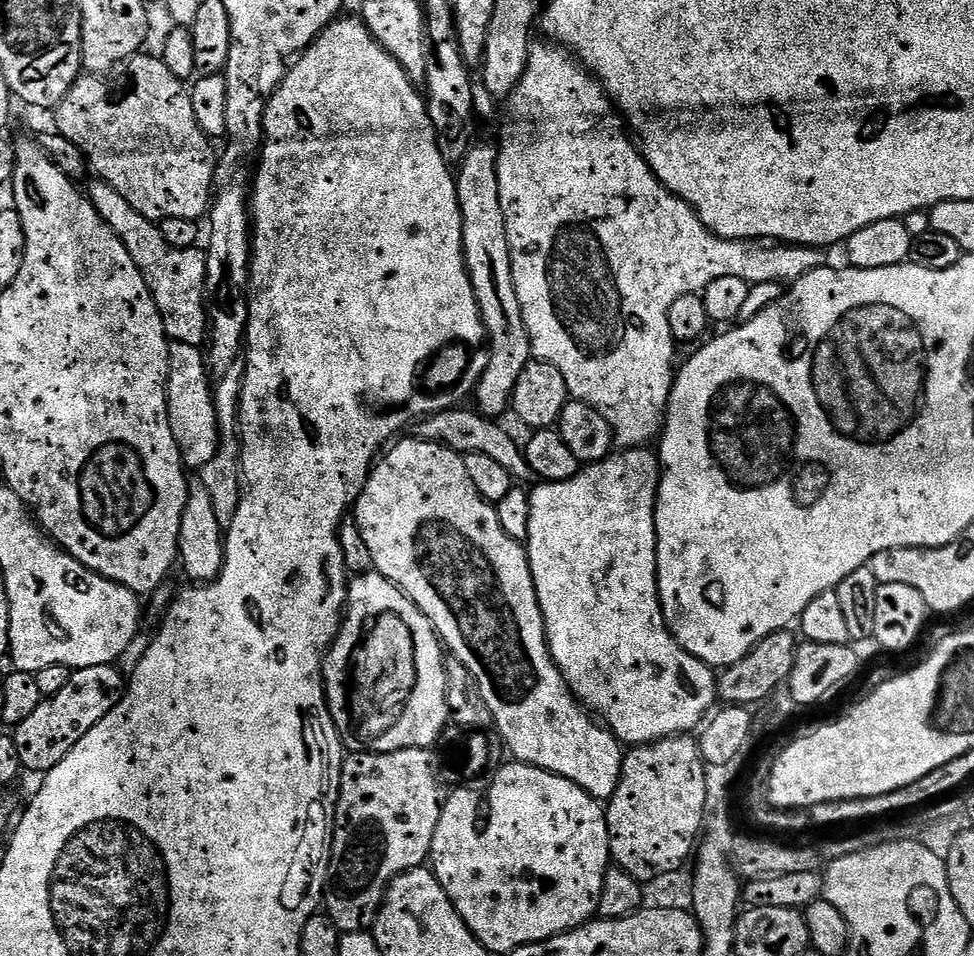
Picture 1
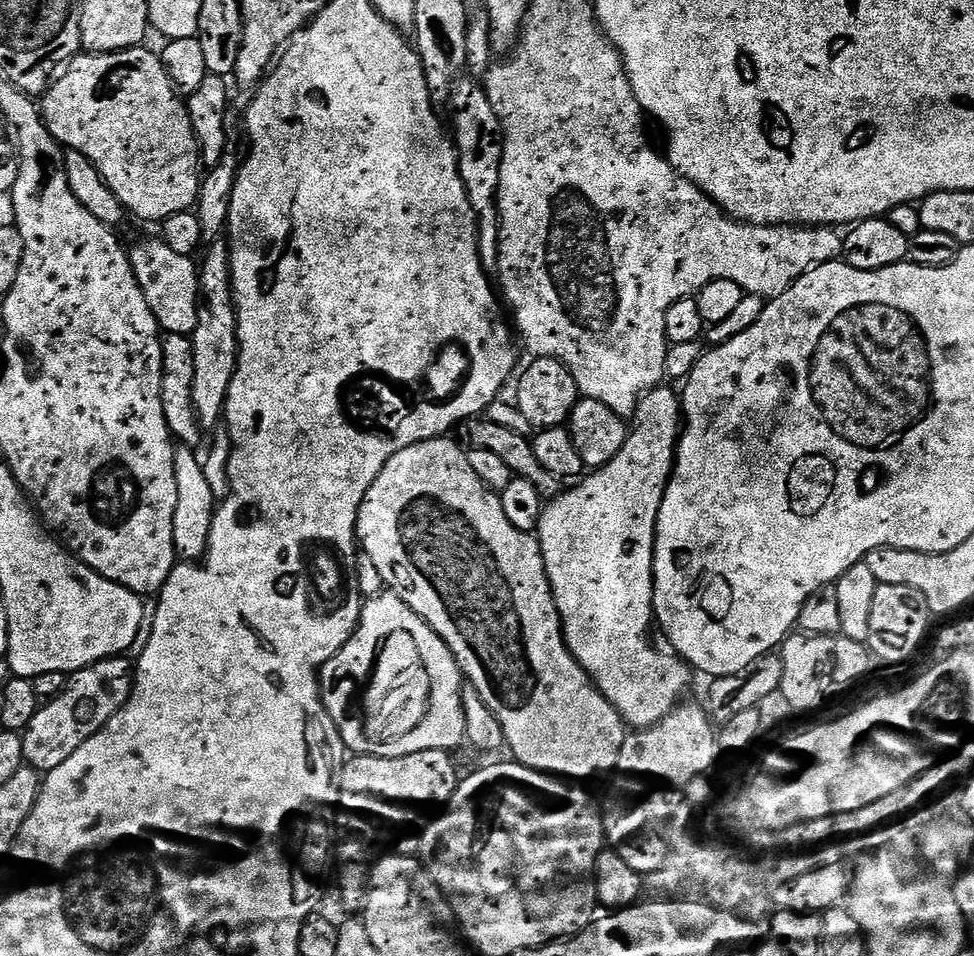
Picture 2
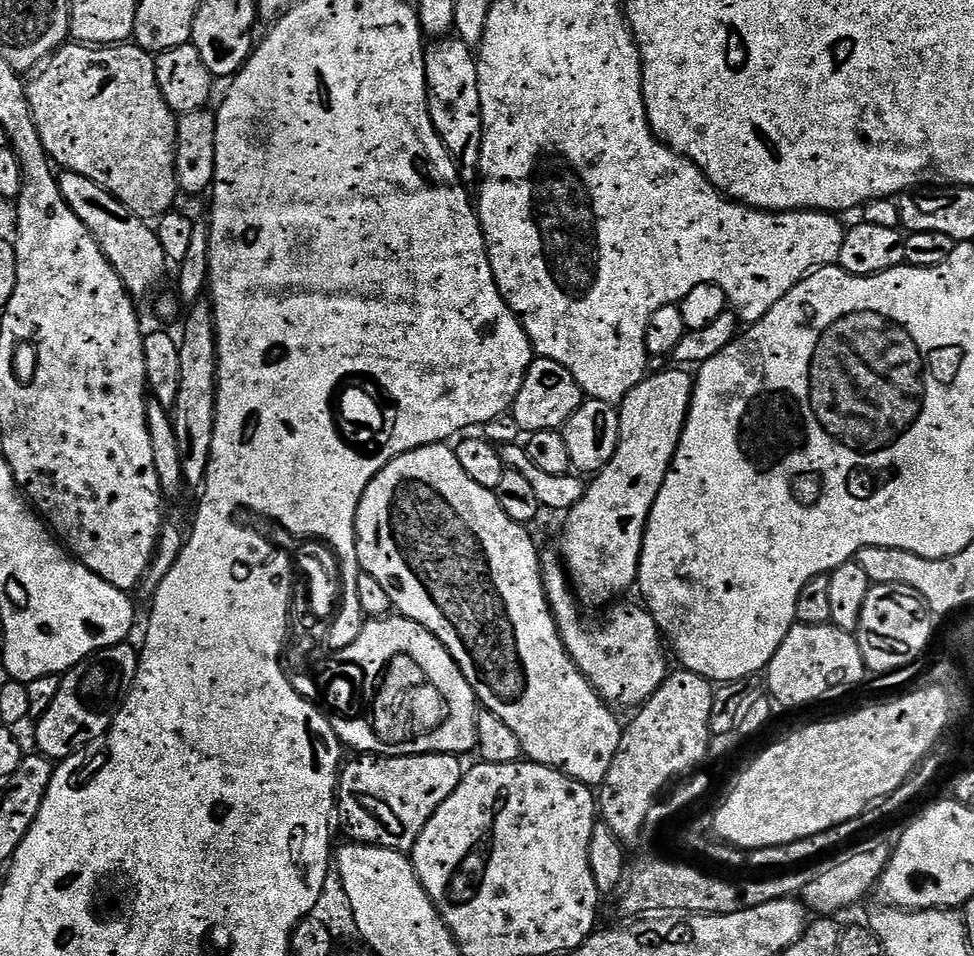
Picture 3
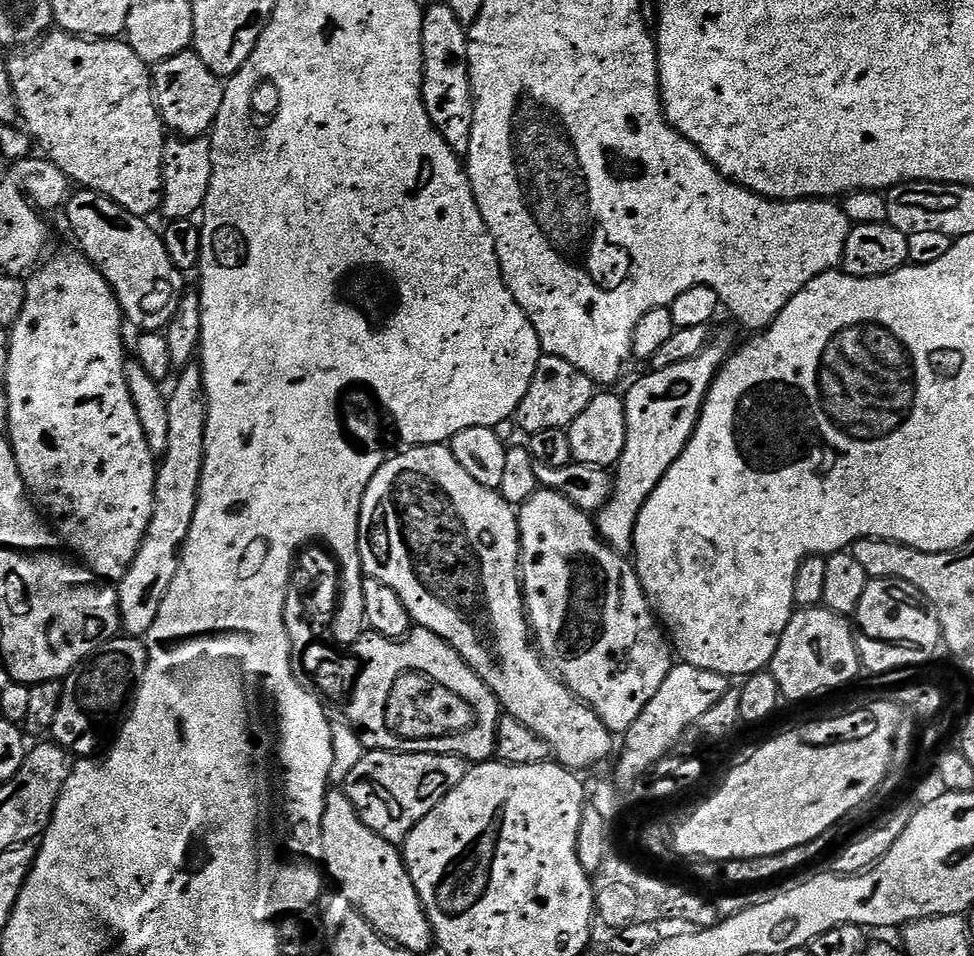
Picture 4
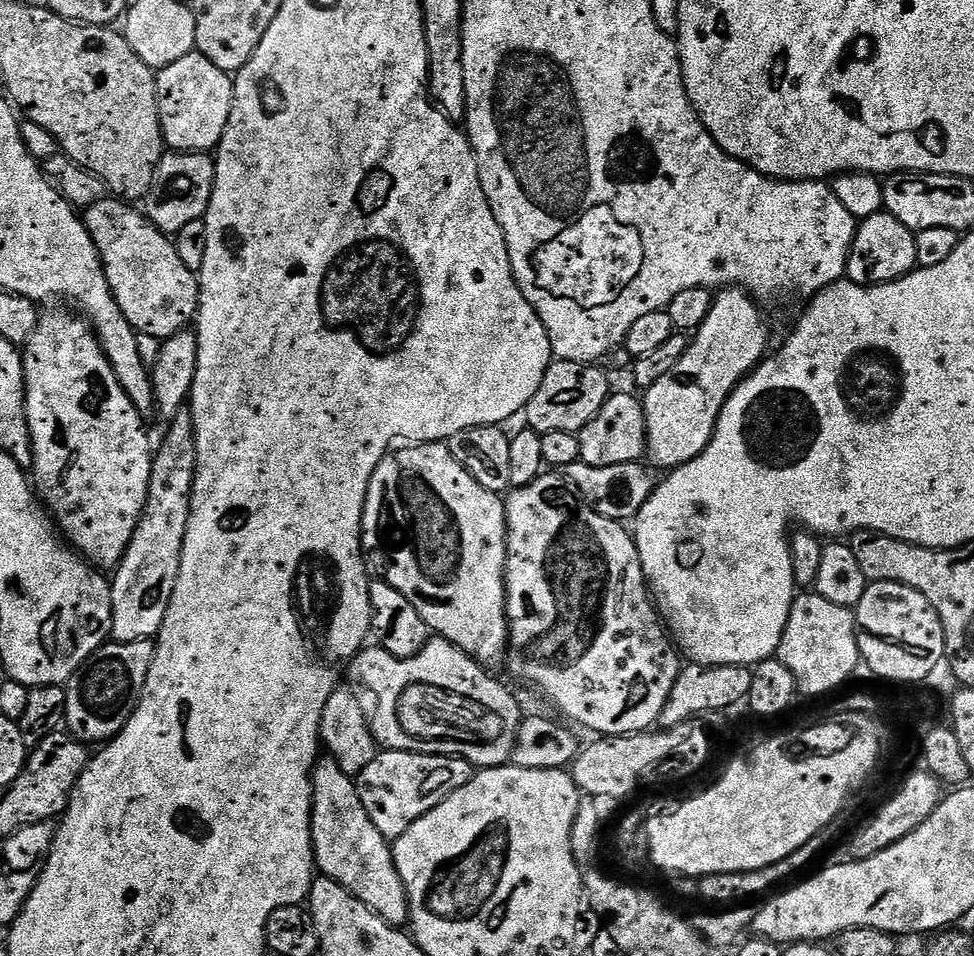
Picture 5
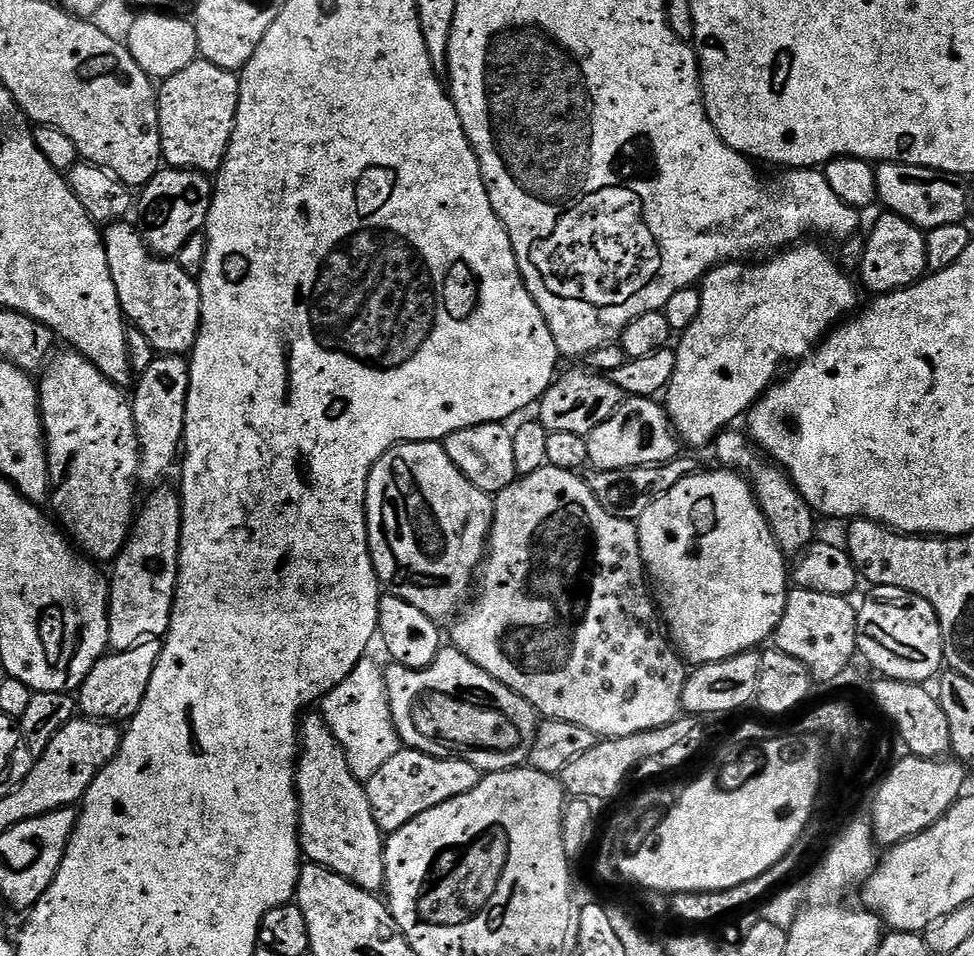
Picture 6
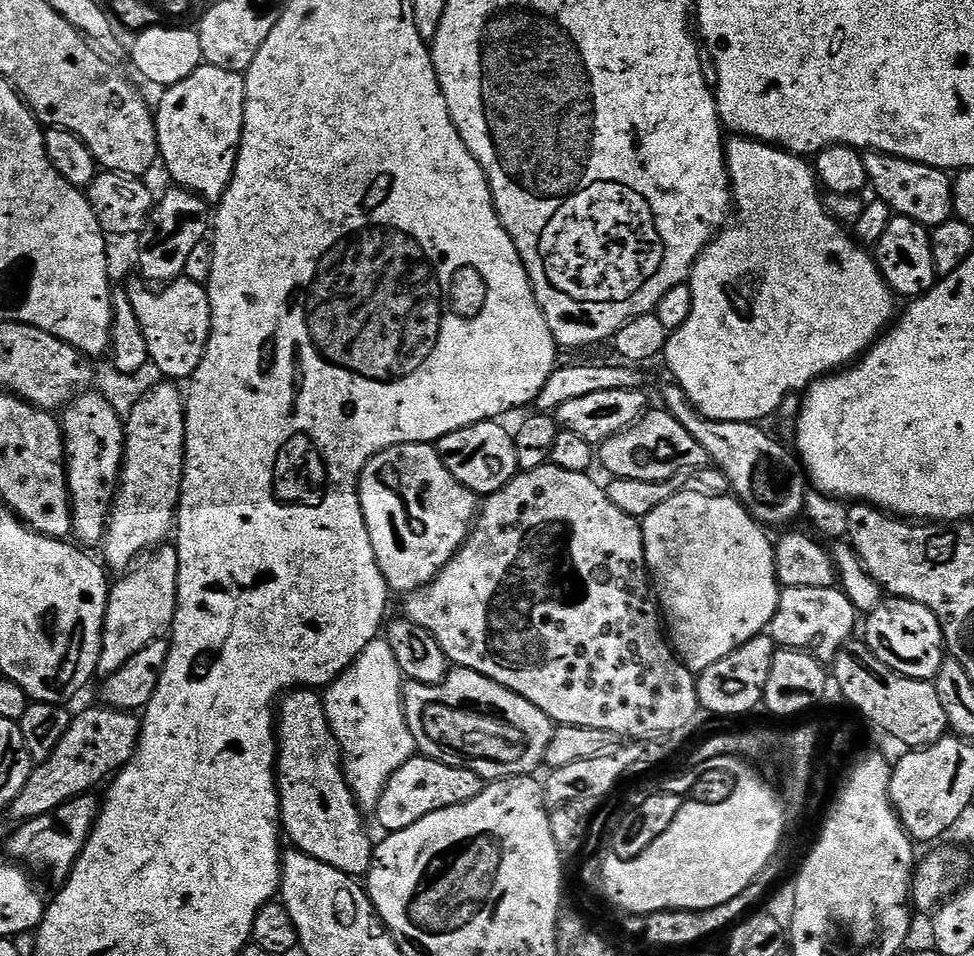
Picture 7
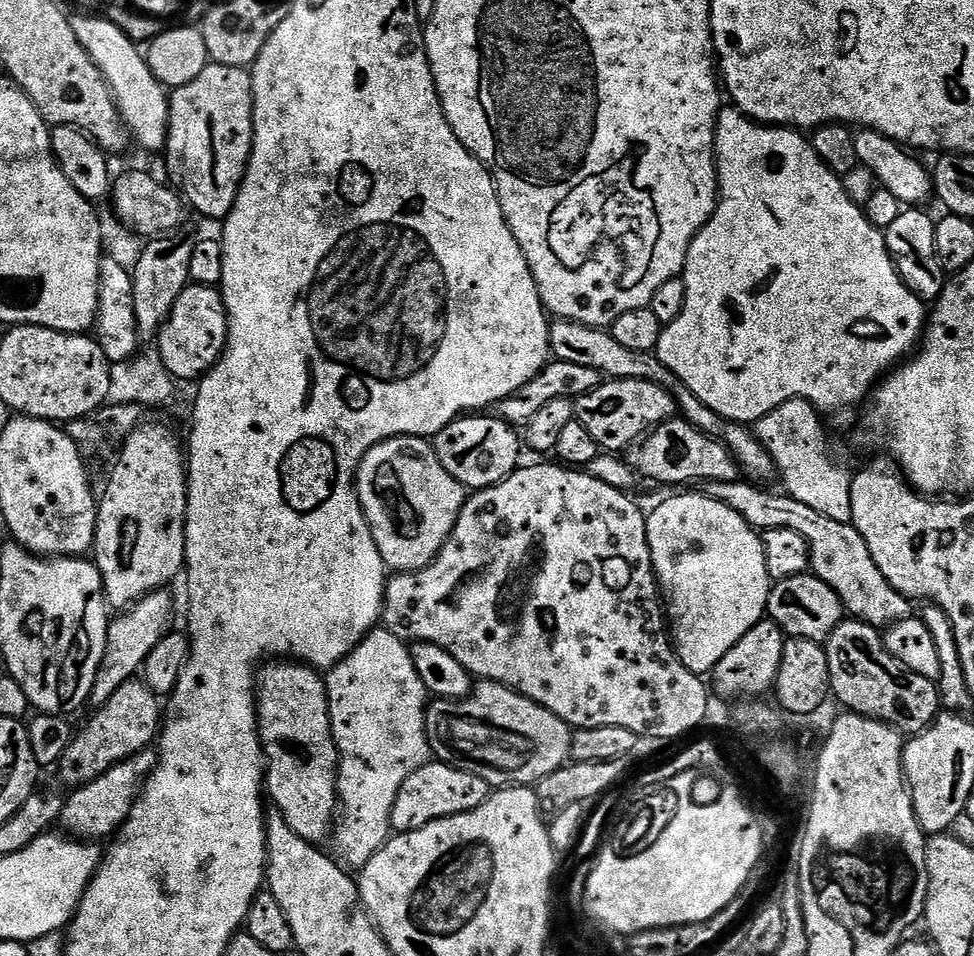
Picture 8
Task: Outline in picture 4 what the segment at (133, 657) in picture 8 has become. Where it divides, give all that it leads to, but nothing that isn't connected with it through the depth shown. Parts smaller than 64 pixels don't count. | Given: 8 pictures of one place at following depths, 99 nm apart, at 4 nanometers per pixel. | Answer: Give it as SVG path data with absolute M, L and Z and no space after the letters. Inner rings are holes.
M193 362L179 369L180 377L176 380L172 392L168 396L170 410L170 442L166 442L166 450L156 469L154 482L154 510L150 518L150 526L144 535L142 546L126 574L118 582L120 597L120 622L123 631L132 638L147 637L150 626L154 626L154 618L158 618L158 610L162 606L162 598L166 598L166 590L170 590L170 582L174 582L174 574L178 574L180 553L185 538L190 534L190 522L194 522L194 510L198 506L200 479L204 465L204 447L206 446L206 418L208 417L208 401L204 398L204 374L199 363Z

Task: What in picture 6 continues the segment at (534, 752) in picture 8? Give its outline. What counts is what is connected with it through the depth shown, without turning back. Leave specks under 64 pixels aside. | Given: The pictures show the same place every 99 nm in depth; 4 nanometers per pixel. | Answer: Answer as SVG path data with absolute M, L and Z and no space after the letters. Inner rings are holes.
M451 646L441 647L437 656L422 669L408 669L406 666L389 663L384 668L384 681L390 702L390 714L404 748L440 756L443 760L470 762L480 773L505 772L519 768L527 761L527 745L536 732L538 713L531 704L514 690L498 682L486 670L474 666L466 654Z

